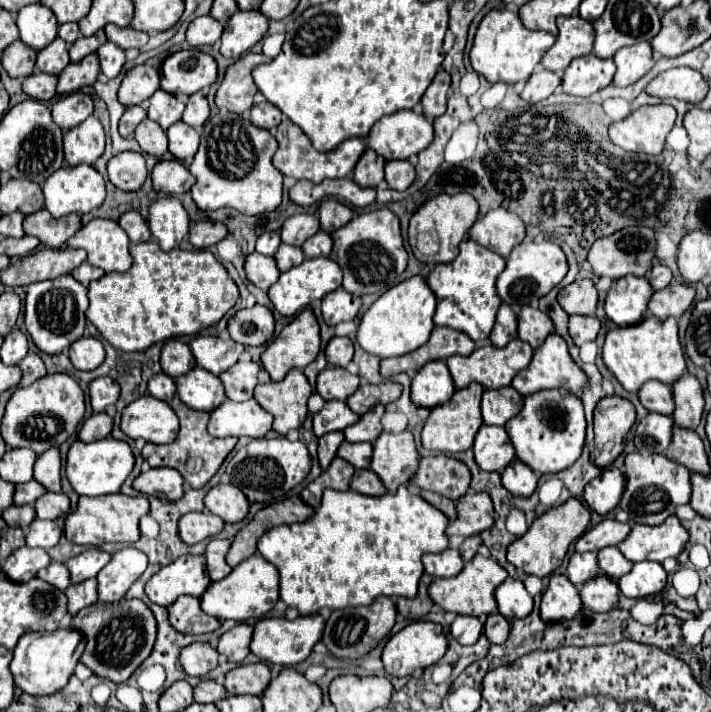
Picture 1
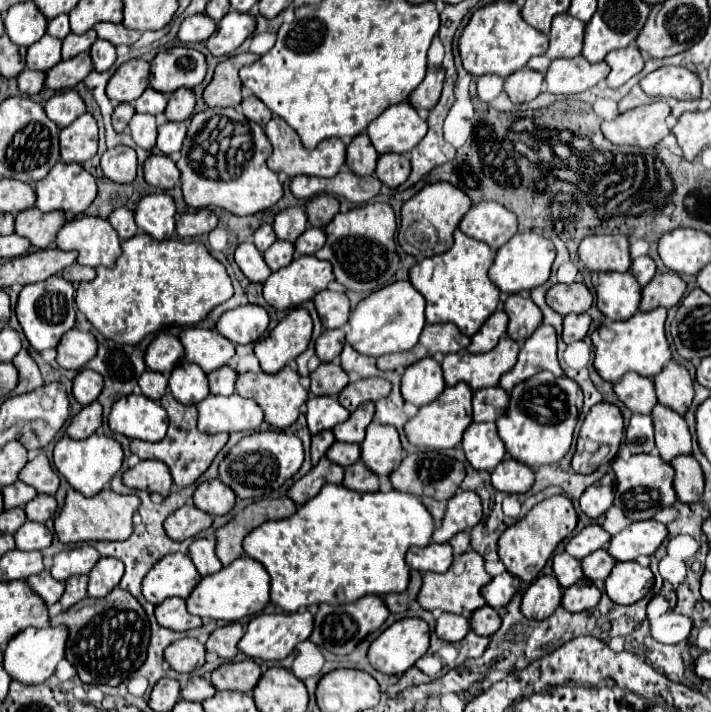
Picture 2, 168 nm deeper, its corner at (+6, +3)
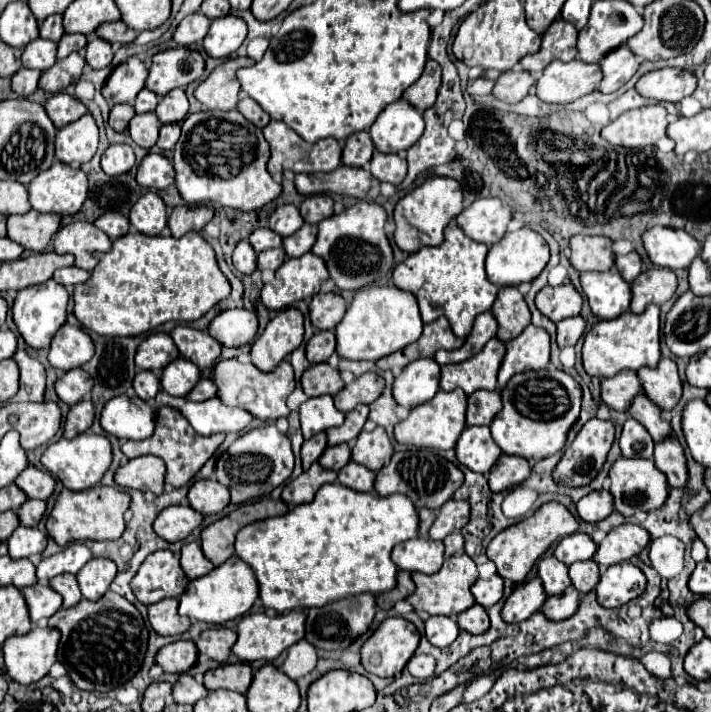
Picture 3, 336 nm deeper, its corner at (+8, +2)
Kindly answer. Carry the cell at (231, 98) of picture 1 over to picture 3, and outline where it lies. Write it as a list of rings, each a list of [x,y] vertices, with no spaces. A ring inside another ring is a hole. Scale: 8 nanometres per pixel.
[[[234,57],[228,59],[226,63],[218,65],[206,81],[202,81],[196,91],[194,97],[206,105],[208,109],[218,109],[218,111],[230,111],[236,109],[238,103],[238,79],[236,79],[236,71],[240,67],[248,67],[254,65],[254,61],[250,57]]]

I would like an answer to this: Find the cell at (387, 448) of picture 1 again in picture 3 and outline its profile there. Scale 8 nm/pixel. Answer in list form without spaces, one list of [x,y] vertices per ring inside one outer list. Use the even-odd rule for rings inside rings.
[[[378,427],[374,431],[362,431],[352,447],[352,459],[360,465],[366,465],[370,471],[382,469],[382,465],[390,461],[392,453],[394,451],[386,431]]]

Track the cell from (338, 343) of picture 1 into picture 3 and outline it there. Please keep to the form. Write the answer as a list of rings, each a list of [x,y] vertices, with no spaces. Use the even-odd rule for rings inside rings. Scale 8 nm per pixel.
[[[316,331],[306,343],[306,359],[310,363],[322,363],[336,351],[336,337],[332,331]]]

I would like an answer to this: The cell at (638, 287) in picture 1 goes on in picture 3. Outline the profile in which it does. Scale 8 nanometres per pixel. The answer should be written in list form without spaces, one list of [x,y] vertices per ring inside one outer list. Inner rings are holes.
[[[616,269],[602,273],[582,273],[580,283],[596,317],[614,319],[628,311],[632,291],[630,285],[618,277]]]

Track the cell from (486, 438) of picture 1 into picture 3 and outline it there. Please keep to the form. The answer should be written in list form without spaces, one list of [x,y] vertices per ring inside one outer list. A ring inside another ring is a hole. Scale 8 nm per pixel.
[[[488,427],[464,429],[454,449],[456,449],[458,461],[476,473],[488,473],[494,461],[502,455]]]

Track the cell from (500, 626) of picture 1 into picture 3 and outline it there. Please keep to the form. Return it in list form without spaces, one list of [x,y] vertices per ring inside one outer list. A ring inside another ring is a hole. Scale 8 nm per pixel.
[[[472,605],[470,609],[458,613],[458,627],[464,629],[464,631],[470,631],[474,635],[478,633],[484,633],[488,627],[490,627],[490,619],[488,619],[488,613],[482,605]]]

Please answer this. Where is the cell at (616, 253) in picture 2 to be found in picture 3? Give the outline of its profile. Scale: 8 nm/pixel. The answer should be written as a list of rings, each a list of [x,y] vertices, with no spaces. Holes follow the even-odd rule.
[[[570,237],[570,265],[576,271],[608,271],[614,267],[612,241],[606,237]]]

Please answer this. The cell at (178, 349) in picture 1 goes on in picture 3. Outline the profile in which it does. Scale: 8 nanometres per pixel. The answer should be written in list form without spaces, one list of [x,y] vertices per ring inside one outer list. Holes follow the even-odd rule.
[[[168,333],[148,335],[136,351],[136,365],[154,373],[160,373],[174,359],[178,359],[178,349],[174,349],[174,341]]]

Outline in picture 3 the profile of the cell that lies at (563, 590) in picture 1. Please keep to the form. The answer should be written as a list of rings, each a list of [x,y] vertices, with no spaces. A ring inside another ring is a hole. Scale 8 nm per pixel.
[[[532,577],[516,585],[514,591],[508,595],[502,607],[502,619],[506,623],[520,623],[532,617],[542,607],[544,601],[546,593],[542,589],[542,581],[538,581],[538,577]]]

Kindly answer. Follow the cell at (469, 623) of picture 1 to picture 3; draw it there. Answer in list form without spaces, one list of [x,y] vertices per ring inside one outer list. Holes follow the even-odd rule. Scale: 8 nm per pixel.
[[[428,617],[424,627],[426,627],[426,639],[434,647],[450,645],[460,633],[460,627],[456,625],[454,617]]]

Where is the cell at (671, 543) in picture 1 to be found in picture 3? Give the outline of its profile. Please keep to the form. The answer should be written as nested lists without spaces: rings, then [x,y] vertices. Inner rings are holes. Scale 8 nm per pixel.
[[[624,523],[624,525],[614,527],[604,537],[604,541],[596,549],[594,561],[600,565],[600,569],[606,569],[610,565],[632,559],[648,543],[650,543],[650,537],[644,527],[640,527],[638,523]]]

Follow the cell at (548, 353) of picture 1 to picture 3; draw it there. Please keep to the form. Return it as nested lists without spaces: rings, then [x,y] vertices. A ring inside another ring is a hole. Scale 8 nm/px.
[[[528,325],[518,337],[506,343],[506,355],[498,369],[498,385],[504,387],[512,375],[544,369],[550,363],[550,335],[536,325]]]

